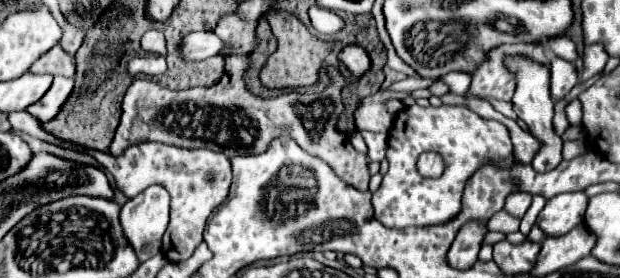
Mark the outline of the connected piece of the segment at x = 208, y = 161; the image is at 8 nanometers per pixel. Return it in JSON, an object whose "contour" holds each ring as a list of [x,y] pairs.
{"contour":[[[143,142],[127,148],[119,158],[89,150],[93,158],[115,178],[117,188],[135,198],[139,192],[153,184],[161,184],[171,194],[171,222],[167,228],[169,250],[165,244],[165,256],[171,262],[183,262],[191,258],[195,248],[203,242],[203,228],[209,214],[227,198],[231,186],[231,162],[223,152],[211,152],[207,148],[181,148],[163,142]]]}

